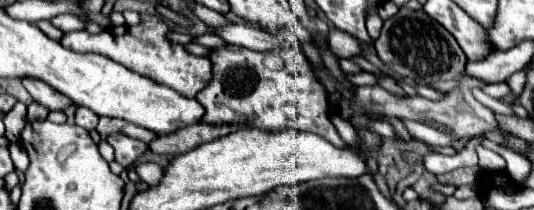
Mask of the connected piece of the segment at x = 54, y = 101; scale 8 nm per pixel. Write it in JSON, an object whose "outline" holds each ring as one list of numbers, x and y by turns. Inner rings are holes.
{"outline":[[24,77,22,79,22,85,24,89,34,97,36,103,48,107,48,109,58,109,58,111,64,111,68,105,70,105,70,99,62,93,58,93,56,89,52,89,50,85,46,85,44,81,38,81,38,79,32,79,32,77]]}

